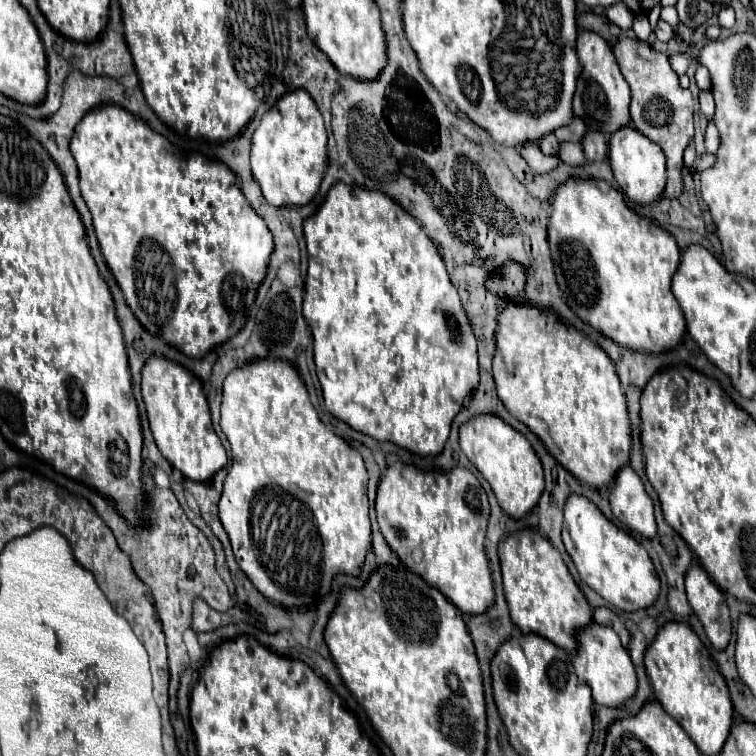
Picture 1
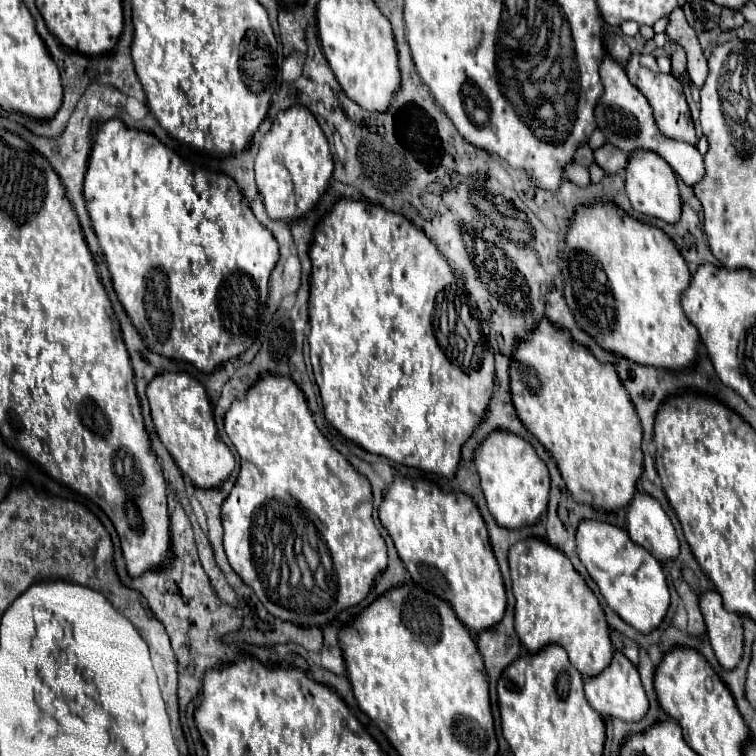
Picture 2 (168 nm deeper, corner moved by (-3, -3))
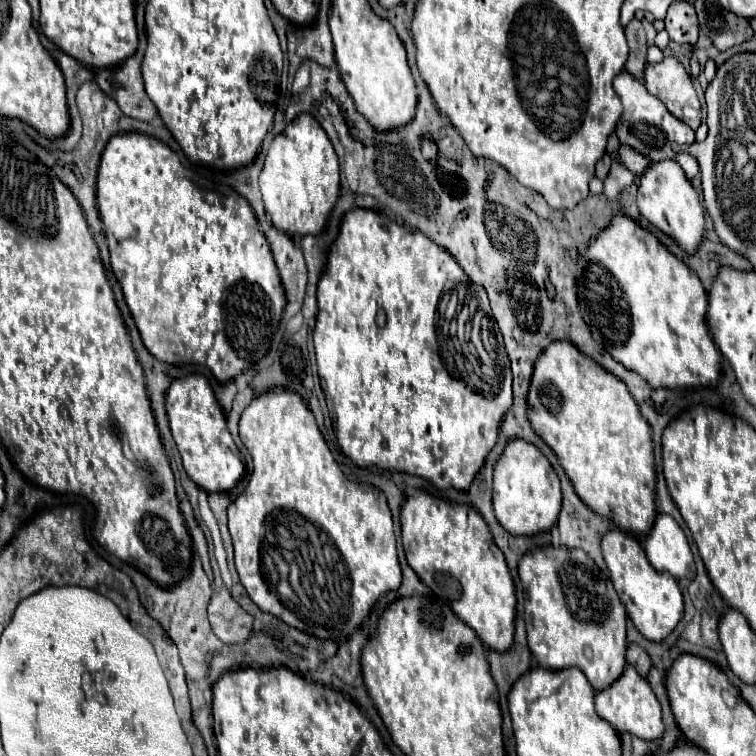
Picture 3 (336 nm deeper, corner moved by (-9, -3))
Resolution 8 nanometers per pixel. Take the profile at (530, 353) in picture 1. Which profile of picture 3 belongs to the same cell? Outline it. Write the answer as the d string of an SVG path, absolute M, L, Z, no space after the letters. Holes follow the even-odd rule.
M555 341L535 363L527 401L531 427L535 433L539 433L539 437L543 437L543 441L547 441L547 445L551 445L581 501L591 511L611 519L619 529L645 537L657 517L655 459L651 427L647 421L643 421L635 399L627 393L627 385L623 385L623 381L617 377L611 377L611 373L595 365L595 361L589 357L583 357L583 353L569 345L569 341Z

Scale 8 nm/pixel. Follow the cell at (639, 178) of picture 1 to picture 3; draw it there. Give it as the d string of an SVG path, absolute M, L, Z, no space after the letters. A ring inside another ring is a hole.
M673 161L653 163L641 175L637 205L641 215L665 235L669 235L687 255L693 255L699 249L699 243L705 237L705 211L697 191L685 177L683 169L679 169L679 165L675 165Z

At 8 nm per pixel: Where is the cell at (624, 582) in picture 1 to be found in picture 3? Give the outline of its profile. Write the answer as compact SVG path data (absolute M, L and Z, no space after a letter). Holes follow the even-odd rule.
M613 529L607 533L607 537L603 537L603 557L607 561L613 587L637 631L645 639L661 643L677 627L685 613L677 581L669 573L655 573L641 543L637 543L635 537L629 537L621 529Z

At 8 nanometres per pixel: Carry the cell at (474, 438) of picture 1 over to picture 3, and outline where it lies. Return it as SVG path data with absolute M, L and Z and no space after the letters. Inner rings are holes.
M509 441L495 465L493 475L493 509L497 521L511 535L531 537L549 531L561 511L561 485L547 457L527 441Z

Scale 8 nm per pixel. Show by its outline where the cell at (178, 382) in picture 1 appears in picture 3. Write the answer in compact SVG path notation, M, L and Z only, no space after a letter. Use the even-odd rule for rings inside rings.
M189 375L179 381L173 381L167 393L165 409L169 415L173 441L183 461L183 469L191 477L191 481L195 481L197 487L205 489L207 493L231 491L241 479L245 465L227 429L225 413L217 403L207 379L203 375Z

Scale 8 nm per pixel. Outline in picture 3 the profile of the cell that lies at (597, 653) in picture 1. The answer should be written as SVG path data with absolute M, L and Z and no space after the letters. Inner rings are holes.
M631 665L625 667L623 675L619 677L619 681L615 681L615 685L611 685L605 691L595 693L595 711L601 719L609 721L621 733L631 733L645 741L663 737L665 725L661 719L661 705L659 705L655 693L651 691L647 679L643 679Z

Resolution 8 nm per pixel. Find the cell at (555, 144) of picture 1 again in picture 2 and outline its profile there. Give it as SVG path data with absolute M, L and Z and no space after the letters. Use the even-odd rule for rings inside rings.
M587 143L579 145L579 147L575 149L573 161L575 161L575 163L579 163L579 165L583 165L583 167L587 167L589 163L593 163L593 151L591 151L591 147L589 147Z

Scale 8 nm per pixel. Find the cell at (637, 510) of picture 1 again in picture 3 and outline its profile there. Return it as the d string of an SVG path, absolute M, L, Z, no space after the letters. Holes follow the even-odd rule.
M657 515L653 529L643 541L643 547L649 563L657 571L667 571L677 581L695 577L695 561L689 541L671 517Z

